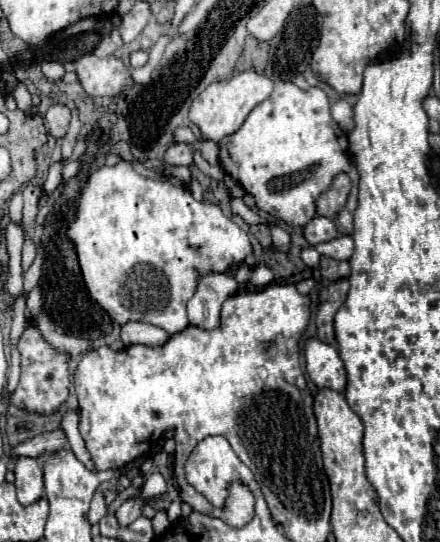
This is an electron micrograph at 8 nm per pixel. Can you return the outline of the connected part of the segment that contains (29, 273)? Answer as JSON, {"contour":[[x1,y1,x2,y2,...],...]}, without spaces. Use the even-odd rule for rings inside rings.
{"contour":[[42,245,38,247,37,258,32,266,23,275,23,293,28,295,30,291,38,284,42,275,42,266,46,260,45,250]]}

